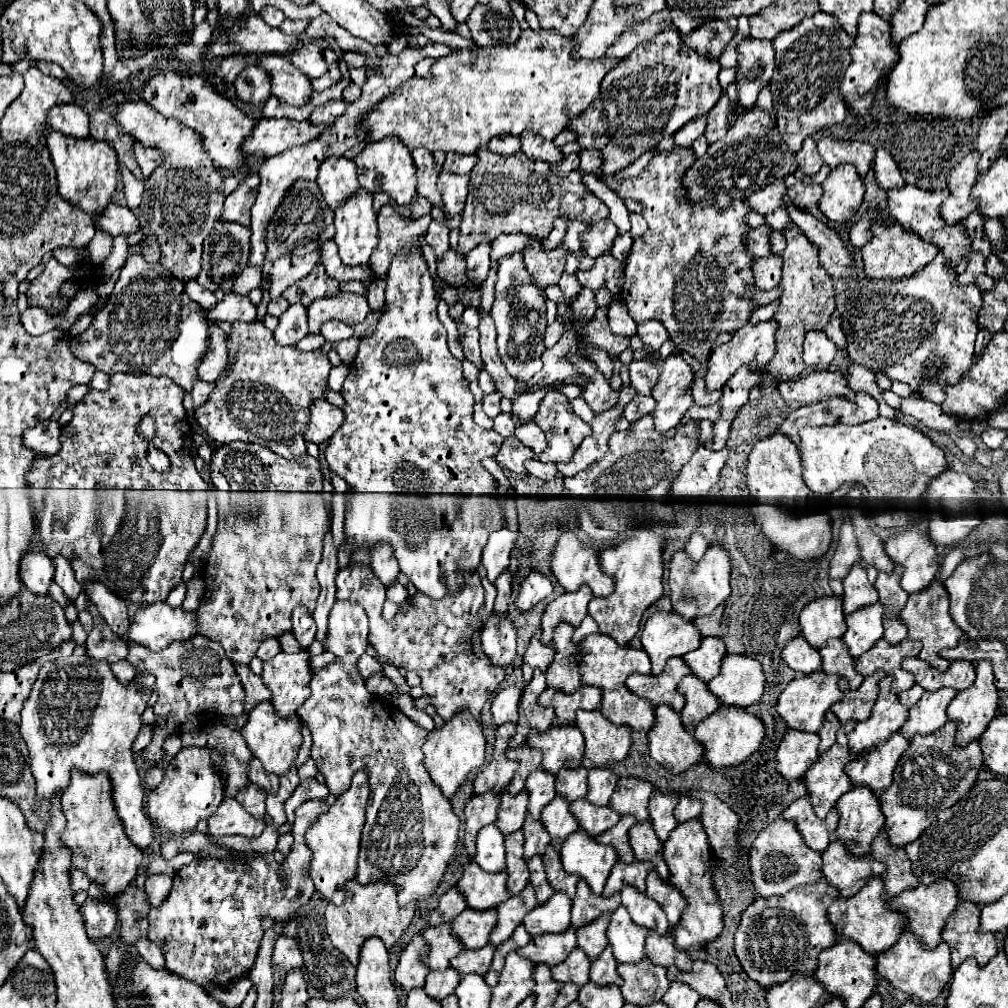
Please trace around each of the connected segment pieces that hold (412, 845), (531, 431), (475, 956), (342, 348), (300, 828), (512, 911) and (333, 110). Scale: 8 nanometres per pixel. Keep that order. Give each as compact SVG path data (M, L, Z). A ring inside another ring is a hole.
M336 601L330 615L328 615L328 637L324 641L324 649L338 655L336 663L314 673L310 689L312 697L296 711L302 723L310 729L312 735L312 759L318 771L324 775L330 793L340 795L350 787L350 779L356 771L364 769L370 777L370 801L366 807L366 827L362 829L360 841L360 855L358 855L358 883L370 883L388 879L398 891L398 903L406 905L410 901L428 899L444 871L448 861L456 851L458 841L458 817L452 811L450 801L442 795L442 791L432 783L426 767L422 745L426 739L426 731L418 727L412 719L408 719L402 711L394 705L386 703L384 699L370 695L364 687L364 681L356 669L358 657L368 647L368 617L364 609L352 601Z
M534 421L524 423L524 425L518 425L516 431L514 431L514 435L516 435L528 449L532 449L532 451L536 453L536 457L546 449L546 437L544 437L544 433L540 431L540 427L538 427Z
M486 945L480 951L462 951L456 959L452 959L450 967L456 969L462 975L468 973L476 973L476 975L486 975L490 963L492 963L492 955L494 955L494 947Z
M356 337L346 339L346 341L340 341L340 343L334 343L332 347L338 351L338 355L342 357L344 365L352 365L352 361L356 357L356 351L358 351L358 339Z
M318 799L306 801L296 809L290 859L282 863L284 881L280 881L278 863L268 855L250 861L200 857L178 870L166 901L148 913L148 939L160 945L166 969L204 987L224 987L248 975L254 967L264 933L260 919L264 915L272 919L290 919L314 893L314 883L308 877L312 851L304 841L304 833L310 823L326 811L326 801ZM198 867L202 867L204 875L198 875Z
M528 885L524 887L524 891L520 895L510 897L500 907L496 907L498 921L496 921L496 927L490 933L490 943L492 945L504 943L514 933L514 929L522 923L524 915L528 911L532 911L534 907L536 907L536 897L534 897L534 891Z
M340 99L340 101L328 101L328 103L320 105L320 107L316 107L316 111L308 117L308 121L312 125L332 127L334 121L336 121L336 117L340 117L346 111L346 105L348 103L344 103L344 99Z

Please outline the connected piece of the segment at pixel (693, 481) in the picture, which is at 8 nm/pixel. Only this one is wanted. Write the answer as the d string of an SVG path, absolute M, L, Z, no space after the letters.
M712 443L700 445L688 463L680 469L678 477L672 483L670 495L674 497L704 497L710 487L718 481L718 475L726 463L726 449L712 451Z

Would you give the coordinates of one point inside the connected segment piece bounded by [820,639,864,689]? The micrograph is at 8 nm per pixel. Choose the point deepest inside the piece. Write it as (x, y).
(835, 660)

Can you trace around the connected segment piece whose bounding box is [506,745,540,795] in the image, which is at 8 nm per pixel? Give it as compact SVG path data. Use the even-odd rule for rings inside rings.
M522 745L520 749L508 749L506 757L510 761L518 761L518 769L514 773L514 779L506 787L506 793L516 795L524 789L528 775L540 767L540 751L532 751L528 745Z

